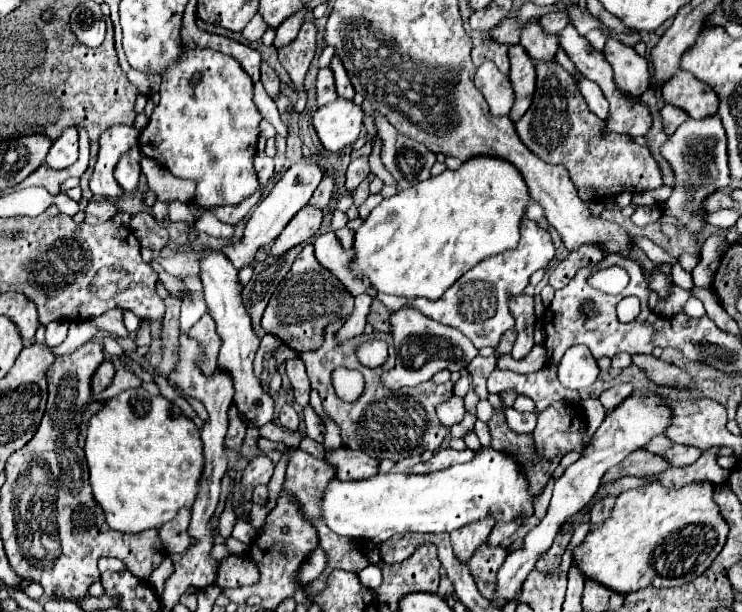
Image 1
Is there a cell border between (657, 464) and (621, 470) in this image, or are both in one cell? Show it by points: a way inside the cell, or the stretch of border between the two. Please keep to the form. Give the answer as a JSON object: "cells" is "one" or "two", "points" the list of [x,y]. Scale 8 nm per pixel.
{"cells":"one","points":[[639,468]]}

